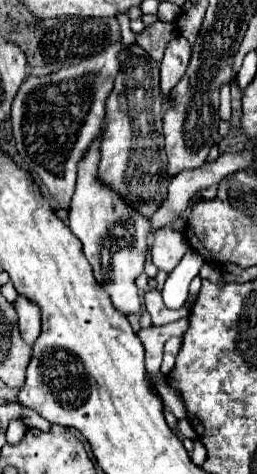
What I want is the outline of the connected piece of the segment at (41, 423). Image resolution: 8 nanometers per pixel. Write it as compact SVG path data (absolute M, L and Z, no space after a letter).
M24 408L22 412L22 422L28 426L28 428L40 428L40 430L48 430L50 428L50 422L46 422L40 412L32 410L32 408Z

